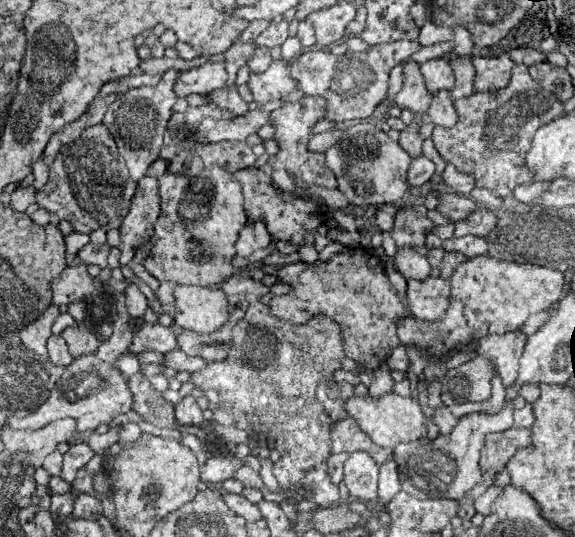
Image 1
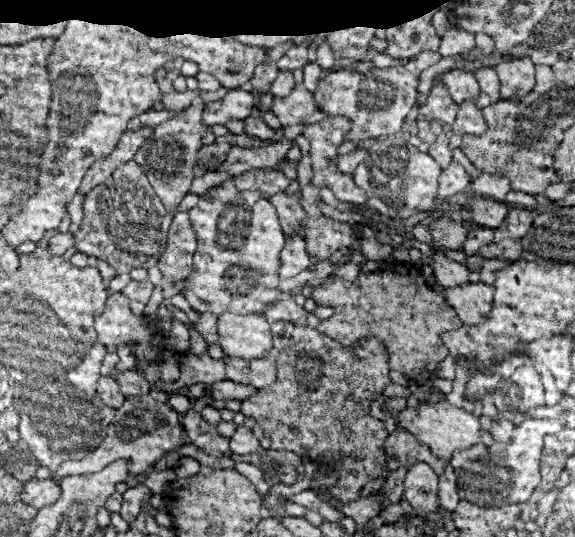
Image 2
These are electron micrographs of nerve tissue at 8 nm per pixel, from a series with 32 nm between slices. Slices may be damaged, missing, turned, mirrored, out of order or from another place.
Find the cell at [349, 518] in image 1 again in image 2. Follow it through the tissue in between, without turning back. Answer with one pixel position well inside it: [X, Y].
[395, 536]

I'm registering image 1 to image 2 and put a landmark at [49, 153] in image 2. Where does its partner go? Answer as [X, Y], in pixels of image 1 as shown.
[20, 108]

